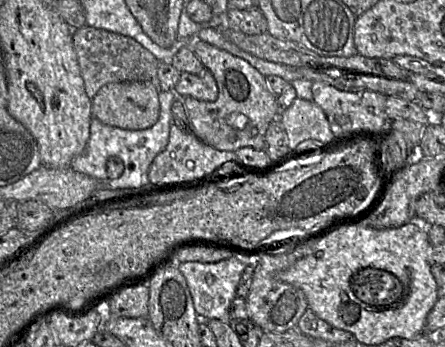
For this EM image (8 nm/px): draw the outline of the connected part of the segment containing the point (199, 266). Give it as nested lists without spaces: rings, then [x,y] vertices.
[[[231,257],[216,263],[185,262],[177,267],[187,282],[200,320],[217,319],[230,323],[229,307],[237,296],[237,287],[247,264],[248,260]]]

